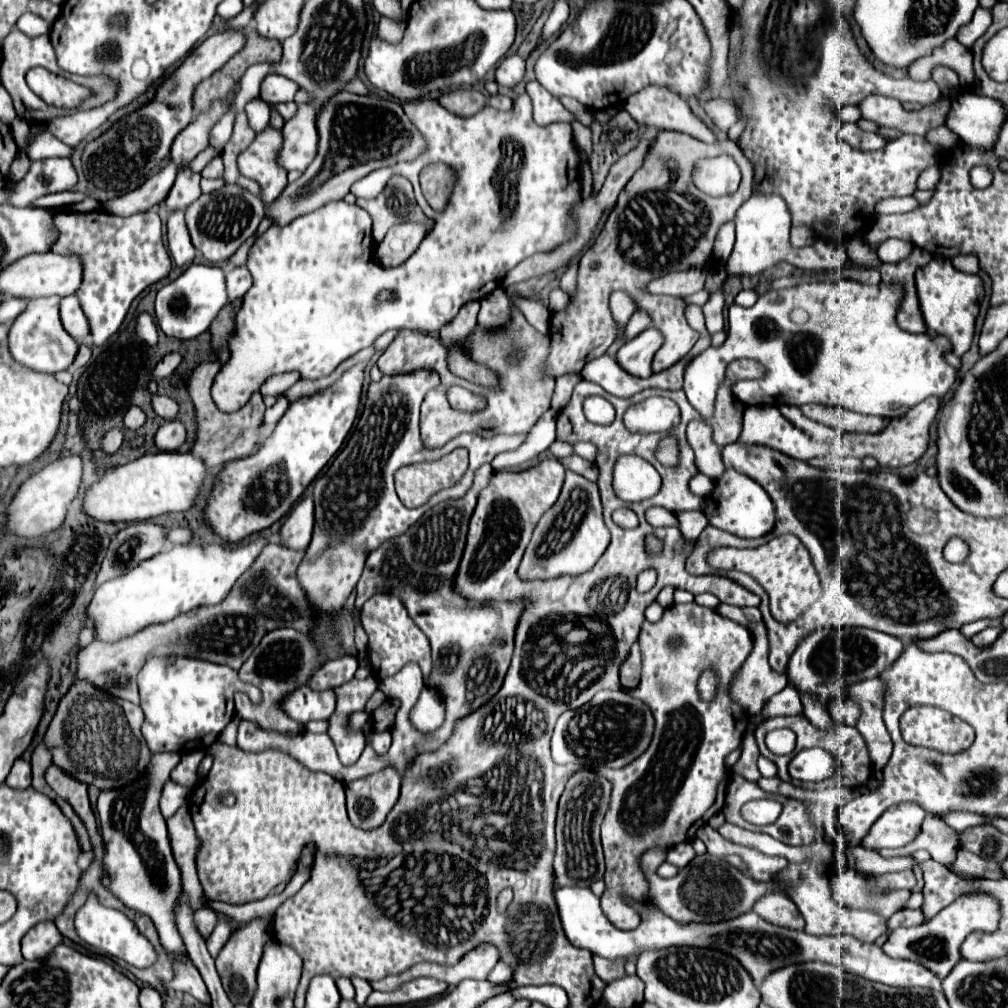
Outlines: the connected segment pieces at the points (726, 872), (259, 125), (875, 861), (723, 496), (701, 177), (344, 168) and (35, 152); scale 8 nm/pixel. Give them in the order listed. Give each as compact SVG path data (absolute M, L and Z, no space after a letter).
M654 848L648 850L641 857L641 867L650 886L650 900L672 920L688 924L688 922L718 922L718 920L730 920L734 916L740 916L748 912L758 898L772 890L780 890L772 882L758 882L744 876L740 870L730 866L726 860L720 860L710 854L696 856L688 866L678 870L672 878L660 878L656 873L657 868L665 861L668 850Z
M260 98L252 100L246 104L246 114L248 114L248 122L254 130L262 132L268 126L268 118L270 118L270 106L264 104Z
M854 846L848 850L848 866L860 872L868 874L884 874L884 872L900 872L900 870L912 870L918 866L912 856L902 858L888 858L884 860L872 850L866 850L864 846Z
M726 470L720 480L716 480L716 490L706 498L706 516L712 526L728 530L740 538L760 538L774 528L776 510L774 502L768 498L766 490L736 470Z
M724 154L705 167L703 161L698 161L694 166L692 178L694 185L702 192L710 196L724 196L724 194L732 194L738 190L740 168L736 166L732 156Z
M336 92L318 108L316 130L318 154L314 162L296 182L286 186L272 208L268 208L268 216L274 218L274 224L284 226L300 214L312 212L326 202L342 200L356 180L378 168L412 160L424 150L424 140L406 118L402 106L394 100L384 100L370 94L358 96L350 92Z
M40 132L36 134L36 138L32 140L30 146L30 160L40 160L40 158L48 158L48 156L72 156L72 148L64 146L60 140L56 140L56 136L52 136L52 132Z

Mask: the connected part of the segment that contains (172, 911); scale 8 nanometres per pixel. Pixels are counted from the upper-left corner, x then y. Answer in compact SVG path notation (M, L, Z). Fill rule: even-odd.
M178 752L154 754L148 772L138 782L120 790L102 792L98 796L98 818L102 826L100 834L104 842L104 862L100 882L124 906L132 908L134 912L146 914L154 922L160 936L160 944L168 952L168 958L174 968L174 980L170 982L170 988L192 994L202 1004L210 1004L206 984L200 972L196 972L192 960L188 958L184 940L180 938L180 932L176 928L176 912L184 898L182 874L174 860L172 846L168 842L166 820L158 808L162 786L170 778L170 772L178 762L180 762ZM118 800L120 800L120 820L116 810Z

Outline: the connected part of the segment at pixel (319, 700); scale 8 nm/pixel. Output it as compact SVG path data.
M302 686L294 690L282 702L282 706L290 718L302 724L310 720L328 720L332 716L332 710L336 708L336 696L332 688L318 692L318 690L312 690L310 686Z

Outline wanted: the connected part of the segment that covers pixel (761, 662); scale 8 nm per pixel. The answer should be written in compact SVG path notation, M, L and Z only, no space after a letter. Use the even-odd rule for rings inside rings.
M720 604L718 610L720 610L726 618L732 618L732 620L744 624L744 626L752 632L752 636L754 636L754 650L752 650L752 654L748 656L748 660L744 662L744 666L740 668L740 672L738 672L734 684L732 684L732 698L734 698L744 710L748 710L750 714L758 714L758 712L764 708L764 704L772 698L772 694L778 692L778 690L784 686L784 684L782 684L784 680L787 679L788 685L788 678L785 674L776 674L776 672L770 668L770 664L768 664L768 632L766 632L766 628L764 628L764 620L762 620L762 614L760 614L758 608L740 608L740 606L730 606L730 604Z

